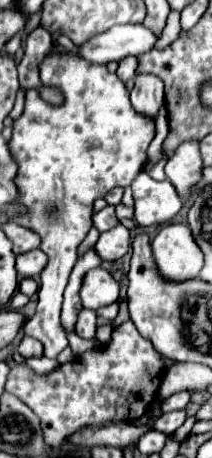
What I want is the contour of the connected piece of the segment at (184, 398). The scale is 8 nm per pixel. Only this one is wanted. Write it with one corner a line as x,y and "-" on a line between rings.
180,391
180,393
174,393
172,397
164,399
162,401
162,411
168,413
168,411
176,411
176,409
184,409
188,405
192,397
192,391

